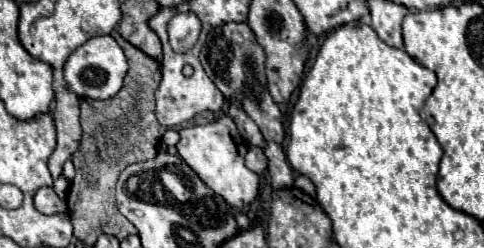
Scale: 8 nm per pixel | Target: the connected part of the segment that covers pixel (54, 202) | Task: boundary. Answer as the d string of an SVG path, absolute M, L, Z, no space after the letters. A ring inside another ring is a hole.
M52 187L38 189L36 195L34 195L34 205L44 215L56 215L56 213L64 213L66 211L66 203L54 193Z

